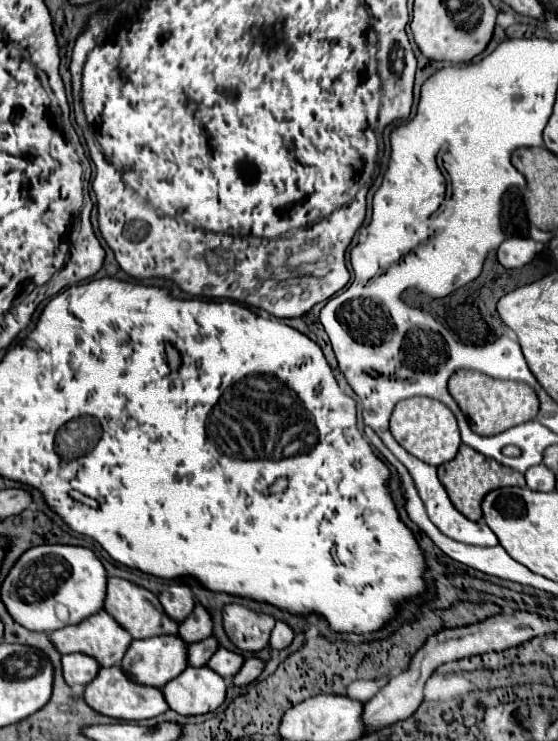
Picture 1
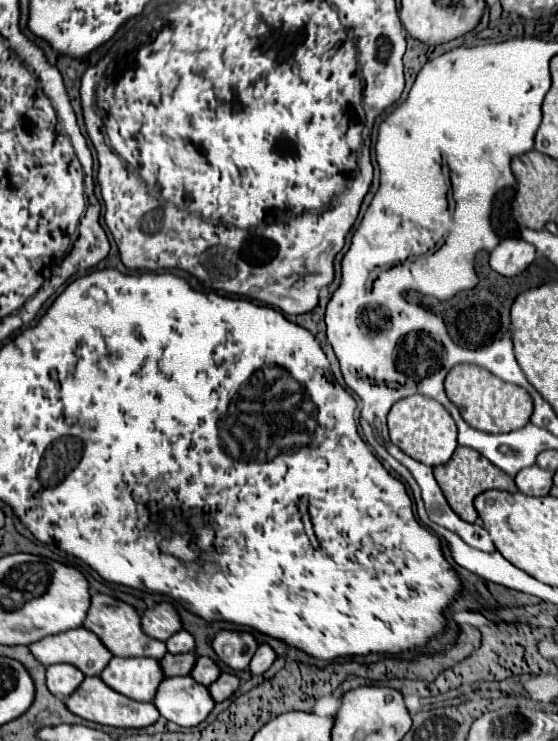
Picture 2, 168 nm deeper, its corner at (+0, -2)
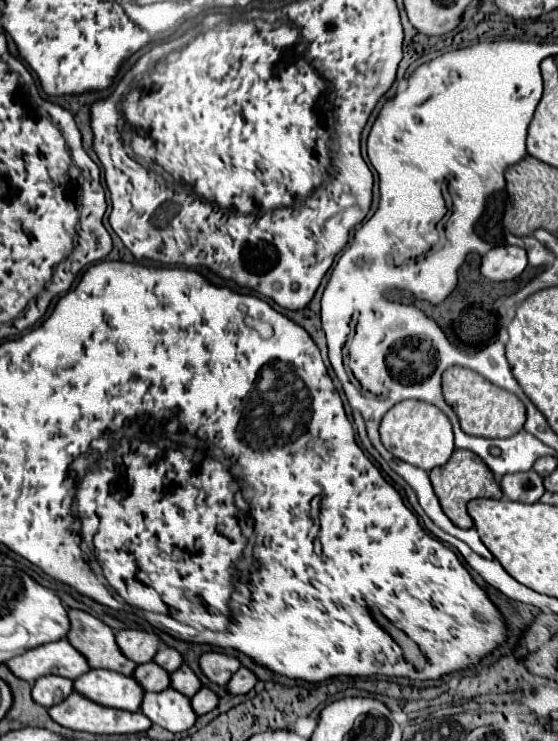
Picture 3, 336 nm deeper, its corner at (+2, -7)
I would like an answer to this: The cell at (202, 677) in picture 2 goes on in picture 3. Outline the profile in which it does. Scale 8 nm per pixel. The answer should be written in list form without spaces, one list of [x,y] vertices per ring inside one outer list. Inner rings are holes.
[[[183,664],[177,672],[169,674],[169,678],[171,678],[171,688],[175,688],[185,696],[193,696],[201,688],[199,678],[193,674],[193,670],[187,664]]]

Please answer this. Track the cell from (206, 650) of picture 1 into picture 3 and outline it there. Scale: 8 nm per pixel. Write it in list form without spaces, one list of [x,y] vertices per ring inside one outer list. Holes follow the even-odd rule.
[[[147,662],[135,668],[133,678],[145,692],[161,692],[169,688],[169,674],[155,662]]]

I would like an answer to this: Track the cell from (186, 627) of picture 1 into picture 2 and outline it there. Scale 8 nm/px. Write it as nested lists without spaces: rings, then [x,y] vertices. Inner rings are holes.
[[[181,629],[175,635],[171,635],[171,639],[167,639],[167,651],[169,653],[189,653],[195,651],[195,639],[189,631]]]

